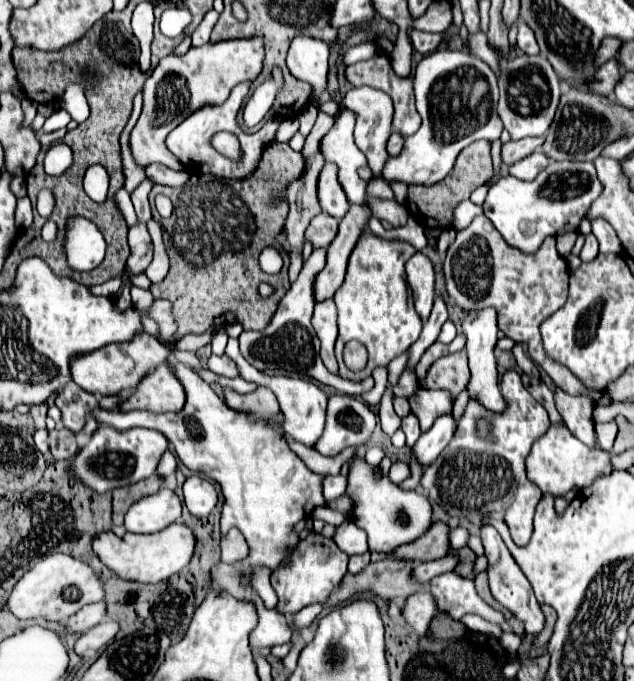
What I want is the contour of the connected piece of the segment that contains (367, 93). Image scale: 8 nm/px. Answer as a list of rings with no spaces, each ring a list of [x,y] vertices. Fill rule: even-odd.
[[[361,86],[361,88],[351,88],[343,96],[341,104],[357,114],[355,144],[359,146],[359,150],[363,150],[363,154],[369,160],[369,168],[375,174],[375,180],[369,182],[367,192],[371,196],[377,196],[377,198],[393,198],[393,190],[389,188],[389,184],[385,180],[381,180],[381,170],[383,170],[383,164],[387,160],[385,146],[387,146],[387,140],[391,136],[391,120],[393,120],[393,102],[391,102],[391,98],[387,94],[383,94],[383,90],[377,90],[377,88],[371,88],[371,86]]]

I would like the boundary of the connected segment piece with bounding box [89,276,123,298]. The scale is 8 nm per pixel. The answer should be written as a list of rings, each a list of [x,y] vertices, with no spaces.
[[[117,276],[117,278],[113,278],[113,280],[105,282],[105,284],[89,286],[89,292],[91,292],[93,296],[105,296],[105,298],[109,298],[109,296],[113,296],[113,294],[121,288],[121,284],[123,284],[123,278]]]

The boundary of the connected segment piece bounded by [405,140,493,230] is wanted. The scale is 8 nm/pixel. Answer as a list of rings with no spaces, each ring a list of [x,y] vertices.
[[[479,140],[473,142],[471,146],[467,146],[467,150],[463,150],[463,154],[459,154],[451,174],[447,174],[447,178],[443,182],[437,182],[433,186],[423,186],[423,184],[409,184],[409,192],[407,192],[407,200],[405,206],[409,206],[409,212],[425,226],[425,228],[449,228],[451,218],[453,218],[453,210],[455,206],[467,198],[475,188],[489,184],[493,178],[493,164],[491,164],[491,142],[487,140]]]

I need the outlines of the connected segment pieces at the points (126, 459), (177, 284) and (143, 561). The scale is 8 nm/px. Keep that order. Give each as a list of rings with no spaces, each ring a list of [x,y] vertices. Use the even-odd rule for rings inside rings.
[[[101,426],[95,436],[89,440],[87,446],[81,448],[77,458],[71,464],[71,474],[79,478],[81,482],[87,482],[87,486],[99,490],[101,494],[113,488],[131,486],[151,474],[155,474],[159,458],[169,448],[169,440],[159,434],[157,430],[149,428],[129,428],[125,432],[119,432],[109,426]]]
[[[271,142],[263,150],[263,158],[253,174],[243,180],[211,178],[211,174],[195,174],[185,186],[171,188],[155,184],[149,202],[153,208],[153,220],[163,228],[163,242],[169,254],[167,278],[159,284],[151,284],[155,298],[165,298],[173,306],[177,332],[173,336],[179,342],[187,334],[203,334],[213,324],[225,326],[241,322],[245,330],[263,330],[273,318],[279,300],[289,290],[287,278],[289,258],[279,274],[269,276],[259,268],[259,254],[265,246],[275,246],[279,232],[285,226],[287,204],[271,204],[271,194],[281,192],[287,182],[303,172],[303,156],[291,150],[287,144]],[[263,164],[279,166],[263,166]],[[261,172],[261,176],[257,174]],[[165,194],[173,202],[171,218],[159,218],[153,198]],[[269,282],[275,286],[271,298],[261,298],[257,286]]]
[[[171,524],[161,532],[155,534],[133,534],[125,532],[123,538],[117,538],[113,532],[99,532],[93,542],[93,552],[97,558],[113,570],[123,580],[133,582],[161,582],[177,574],[181,568],[187,566],[191,560],[191,554],[195,550],[195,536],[185,524]]]

